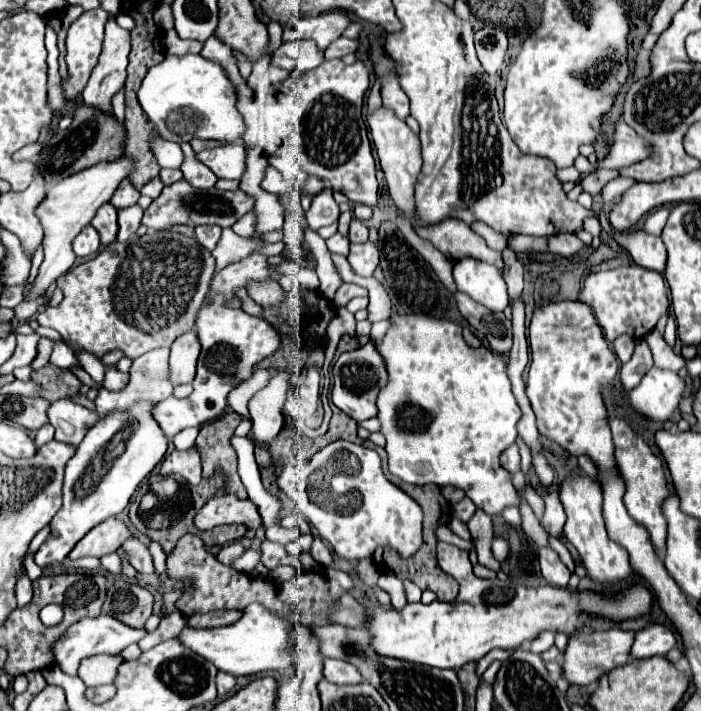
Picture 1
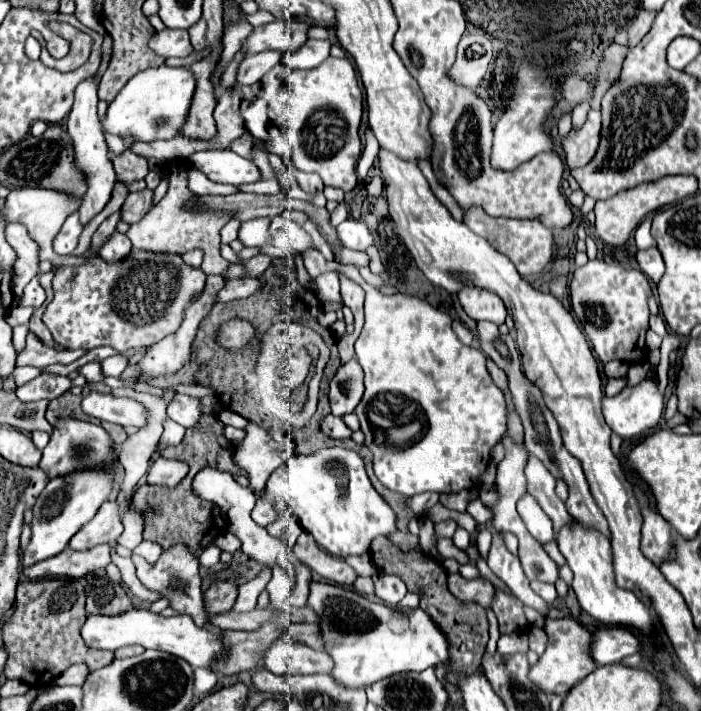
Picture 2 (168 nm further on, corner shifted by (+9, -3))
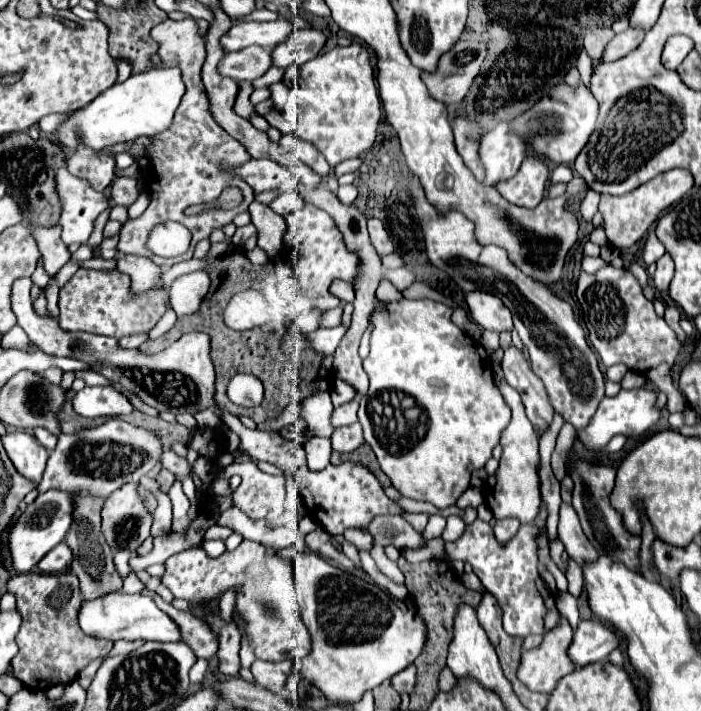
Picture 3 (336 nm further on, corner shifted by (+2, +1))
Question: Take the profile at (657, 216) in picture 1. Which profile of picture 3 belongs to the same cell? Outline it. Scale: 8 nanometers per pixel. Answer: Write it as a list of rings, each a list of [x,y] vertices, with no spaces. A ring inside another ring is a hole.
[[[654,230],[648,232],[648,238],[646,238],[646,244],[644,244],[644,250],[642,250],[642,258],[644,258],[644,262],[646,262],[648,266],[654,264],[654,262],[666,252],[664,244],[660,244],[660,240],[658,240],[654,234],[656,234]]]

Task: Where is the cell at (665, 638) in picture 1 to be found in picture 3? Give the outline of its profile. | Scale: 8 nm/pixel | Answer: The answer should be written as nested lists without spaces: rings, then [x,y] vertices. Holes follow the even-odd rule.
[[[580,620],[574,640],[570,644],[570,658],[578,666],[606,660],[612,650],[620,646],[620,636],[598,620]]]

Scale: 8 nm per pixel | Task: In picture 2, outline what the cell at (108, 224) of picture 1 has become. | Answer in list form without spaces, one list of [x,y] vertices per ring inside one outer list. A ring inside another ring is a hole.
[[[93,78],[81,82],[75,90],[75,104],[67,116],[67,134],[71,138],[73,150],[75,150],[75,166],[83,172],[85,182],[87,182],[87,192],[81,198],[81,208],[79,208],[79,216],[81,216],[81,224],[87,224],[93,216],[97,216],[101,212],[101,208],[109,202],[111,192],[113,192],[113,184],[115,184],[115,168],[109,156],[109,146],[105,142],[105,136],[99,128],[99,116],[97,116],[97,82]]]

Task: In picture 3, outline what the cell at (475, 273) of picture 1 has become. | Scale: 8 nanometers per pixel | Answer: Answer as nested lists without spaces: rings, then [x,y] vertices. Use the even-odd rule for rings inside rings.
[[[472,290],[466,292],[466,304],[472,320],[488,330],[512,330],[512,314],[504,306],[504,302],[498,296],[492,296],[492,292],[484,290]]]

